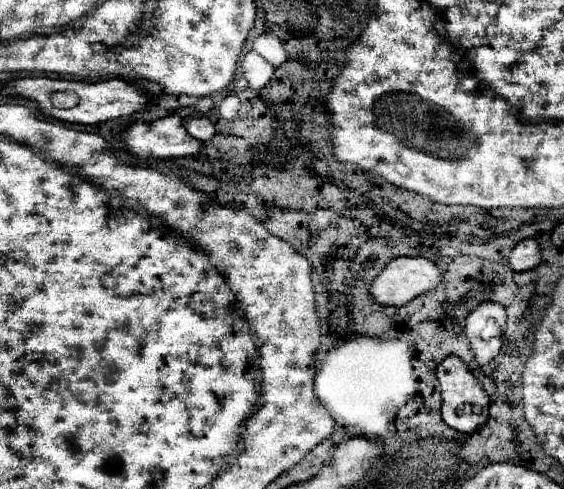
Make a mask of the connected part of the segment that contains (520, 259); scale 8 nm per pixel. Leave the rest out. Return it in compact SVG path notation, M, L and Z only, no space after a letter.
M525 238L511 250L509 266L515 272L533 270L539 264L541 264L541 250L539 250L539 244L535 238Z

